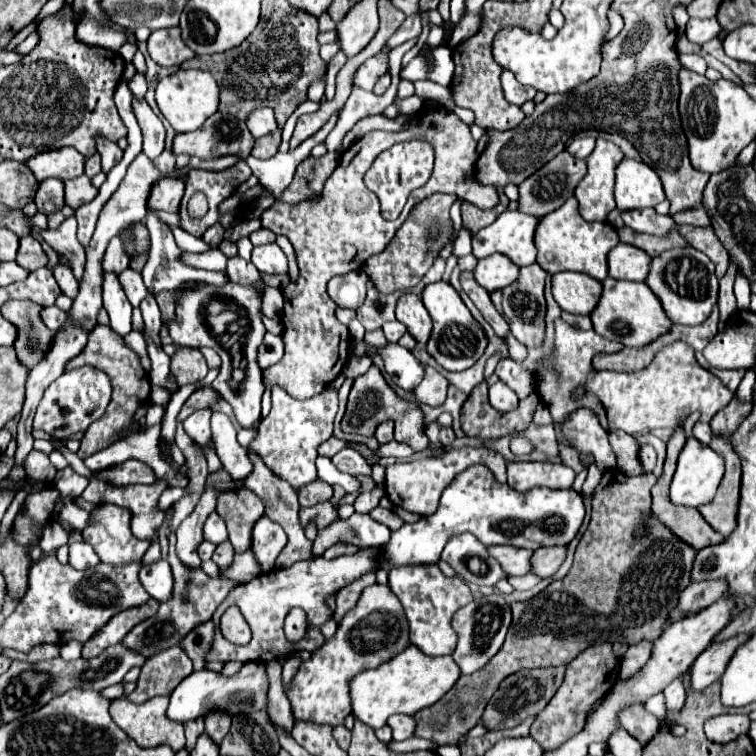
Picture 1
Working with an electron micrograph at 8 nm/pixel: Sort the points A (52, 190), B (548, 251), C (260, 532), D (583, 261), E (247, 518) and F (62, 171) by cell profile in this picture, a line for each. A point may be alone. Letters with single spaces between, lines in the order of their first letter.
A
B D
C
E
F

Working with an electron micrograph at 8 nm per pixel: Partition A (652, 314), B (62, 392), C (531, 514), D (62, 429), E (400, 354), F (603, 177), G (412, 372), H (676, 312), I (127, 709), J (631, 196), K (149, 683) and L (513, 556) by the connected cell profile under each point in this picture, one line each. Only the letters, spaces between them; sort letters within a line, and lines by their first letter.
A
B D
C
E G
F
H
I
J
K
L

